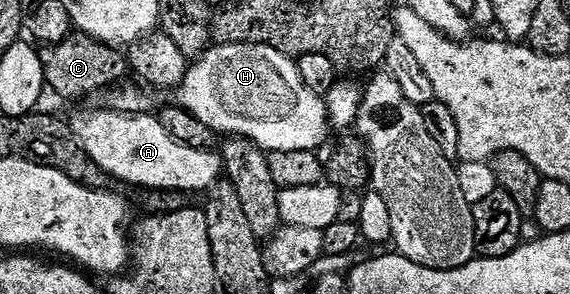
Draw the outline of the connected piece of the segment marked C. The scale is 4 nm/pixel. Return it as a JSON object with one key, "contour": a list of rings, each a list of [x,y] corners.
{"contour":[[[78,32],[71,33],[56,46],[44,45],[39,50],[39,59],[46,89],[63,98],[83,98],[86,94],[97,93],[98,90],[106,91],[122,83],[126,79],[123,77],[129,74],[129,63],[116,47],[104,46],[96,38]]]}

